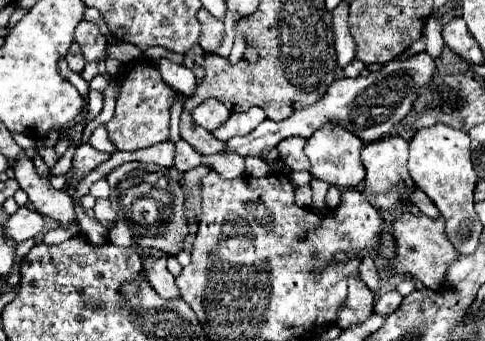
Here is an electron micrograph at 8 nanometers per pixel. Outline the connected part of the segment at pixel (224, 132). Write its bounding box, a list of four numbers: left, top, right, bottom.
[213,108,265,140]

